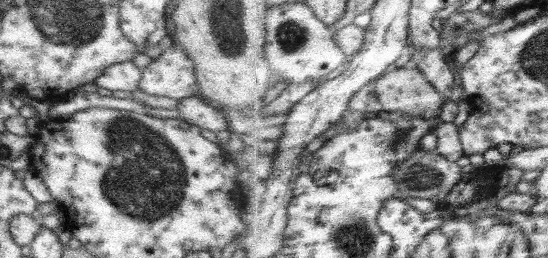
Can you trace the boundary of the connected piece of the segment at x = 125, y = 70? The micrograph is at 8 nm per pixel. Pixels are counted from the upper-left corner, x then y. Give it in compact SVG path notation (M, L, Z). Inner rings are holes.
M130 61L123 63L114 63L106 67L94 82L100 88L111 91L131 91L138 89L138 83L141 79L141 70Z

